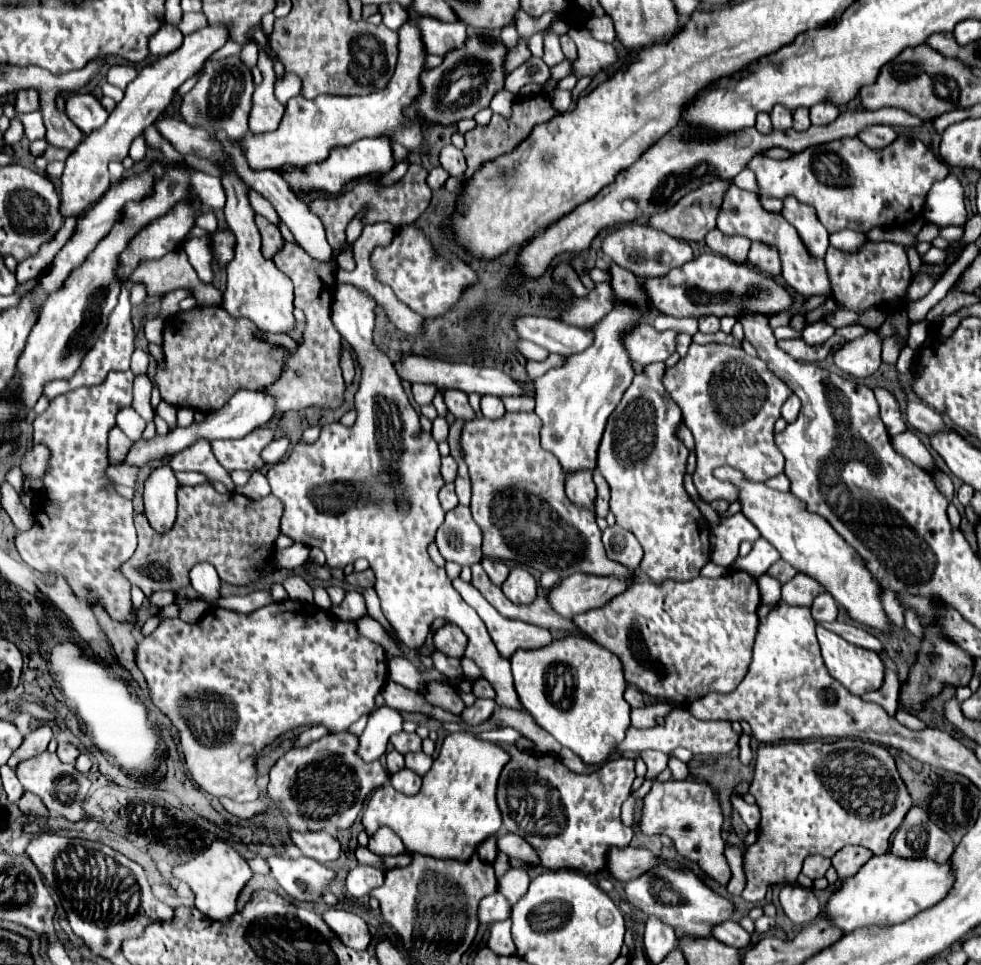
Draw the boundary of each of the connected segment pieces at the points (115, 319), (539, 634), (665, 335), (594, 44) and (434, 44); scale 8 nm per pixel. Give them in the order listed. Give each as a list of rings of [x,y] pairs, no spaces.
[[[123,285],[121,287],[121,295],[119,295],[119,303],[117,303],[117,307],[113,309],[113,313],[109,317],[109,325],[107,325],[105,333],[99,337],[99,341],[93,345],[93,349],[85,355],[85,359],[81,361],[81,367],[77,369],[77,373],[71,379],[47,383],[43,393],[49,399],[55,399],[57,395],[63,395],[67,391],[103,383],[109,371],[127,371],[129,369],[129,361],[131,361],[131,353],[133,353],[133,347],[135,347],[135,331],[133,331],[133,323],[131,323],[131,315],[129,313],[131,313],[129,289],[127,289],[127,285]]]
[[[461,577],[453,579],[452,585],[461,593],[461,597],[477,611],[477,615],[485,623],[499,655],[503,655],[505,659],[511,659],[511,655],[519,647],[535,649],[535,647],[543,647],[543,645],[551,643],[553,637],[551,637],[549,629],[503,617],[495,607],[491,607],[487,603],[487,599],[471,583],[465,583]]]
[[[647,321],[639,323],[623,343],[627,343],[627,355],[631,361],[639,361],[643,365],[665,361],[675,351],[675,331],[657,331]]]
[[[571,27],[567,35],[575,41],[575,45],[579,49],[579,57],[573,63],[575,75],[577,73],[591,75],[591,73],[597,73],[599,69],[605,69],[617,61],[617,49],[609,43],[593,39],[585,27]]]
[[[409,13],[409,19],[421,29],[421,37],[427,53],[447,55],[447,51],[463,47],[467,41],[467,27],[463,23],[443,23],[433,17],[421,17]]]

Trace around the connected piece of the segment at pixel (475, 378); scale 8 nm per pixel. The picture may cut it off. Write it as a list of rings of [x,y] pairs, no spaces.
[[[409,355],[405,357],[403,365],[397,365],[397,373],[411,381],[411,383],[435,383],[439,389],[459,389],[463,393],[481,393],[481,395],[497,395],[497,397],[507,397],[507,395],[525,395],[527,389],[513,379],[511,375],[503,373],[497,367],[477,367],[477,365],[467,365],[467,363],[443,363],[439,359],[427,359],[427,357],[415,357]]]

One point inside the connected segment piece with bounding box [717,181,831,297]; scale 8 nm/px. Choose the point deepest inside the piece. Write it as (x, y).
(741, 213)

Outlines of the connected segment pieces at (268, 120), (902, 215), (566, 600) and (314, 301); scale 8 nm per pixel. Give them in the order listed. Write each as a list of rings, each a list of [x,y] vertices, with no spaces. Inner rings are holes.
[[[253,40],[253,42],[259,47],[257,67],[261,69],[263,83],[255,89],[255,95],[253,95],[253,109],[249,115],[249,131],[265,133],[279,125],[285,107],[273,95],[273,83],[275,83],[273,61],[267,57],[265,49],[257,41]]]
[[[909,135],[897,137],[889,147],[875,151],[853,137],[807,147],[781,161],[757,155],[747,167],[757,175],[761,187],[759,195],[777,199],[795,197],[799,203],[815,207],[819,221],[829,233],[845,227],[869,233],[875,227],[919,219],[931,183],[949,175],[945,163],[941,163],[917,137]]]
[[[575,573],[571,577],[565,577],[561,585],[555,585],[545,595],[547,603],[551,603],[551,609],[557,615],[571,619],[577,613],[603,607],[611,597],[623,593],[635,581],[637,577],[631,581],[619,581],[615,577],[595,577]]]
[[[283,241],[279,253],[275,253],[273,263],[293,281],[295,285],[295,307],[305,313],[305,331],[301,341],[297,341],[295,349],[275,347],[283,351],[283,371],[271,387],[263,387],[261,391],[275,391],[275,411],[297,411],[307,407],[327,407],[335,409],[343,403],[345,381],[341,377],[339,367],[339,351],[341,351],[341,335],[335,331],[331,321],[331,303],[337,289],[335,283],[335,261],[321,263],[311,259],[303,247],[293,241]]]

